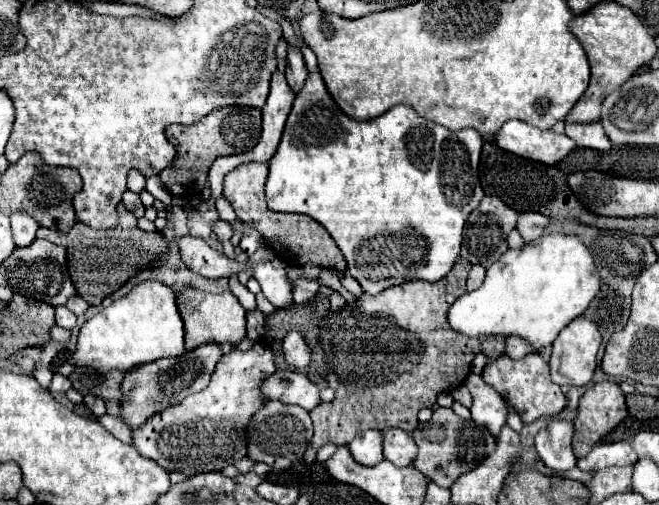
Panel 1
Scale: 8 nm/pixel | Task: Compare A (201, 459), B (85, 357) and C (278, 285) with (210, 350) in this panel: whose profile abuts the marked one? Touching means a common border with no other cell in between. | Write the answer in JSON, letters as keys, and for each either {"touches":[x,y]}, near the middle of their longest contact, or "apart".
{"A":{"touches":[181,400]},"B":{"touches":[156,360]},"C":"apart"}

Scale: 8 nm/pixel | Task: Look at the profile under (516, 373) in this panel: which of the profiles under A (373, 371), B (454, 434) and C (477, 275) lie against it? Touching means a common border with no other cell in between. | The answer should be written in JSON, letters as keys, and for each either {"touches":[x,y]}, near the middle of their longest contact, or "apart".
{"A":{"touches":[497,356]},"B":"apart","C":"apart"}

